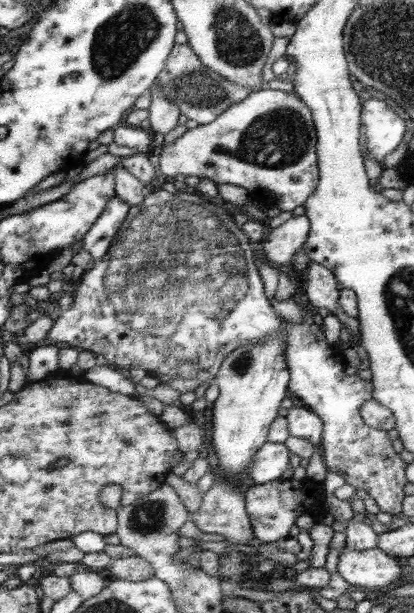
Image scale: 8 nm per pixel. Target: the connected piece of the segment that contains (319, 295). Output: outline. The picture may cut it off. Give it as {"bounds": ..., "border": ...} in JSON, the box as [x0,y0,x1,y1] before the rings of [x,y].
{"bounds":[306,261,341,315],"border":[[[310,261],[306,285],[306,298],[315,309],[326,308],[329,314],[336,315],[336,308],[340,303],[341,287],[332,269],[323,264]]]}

